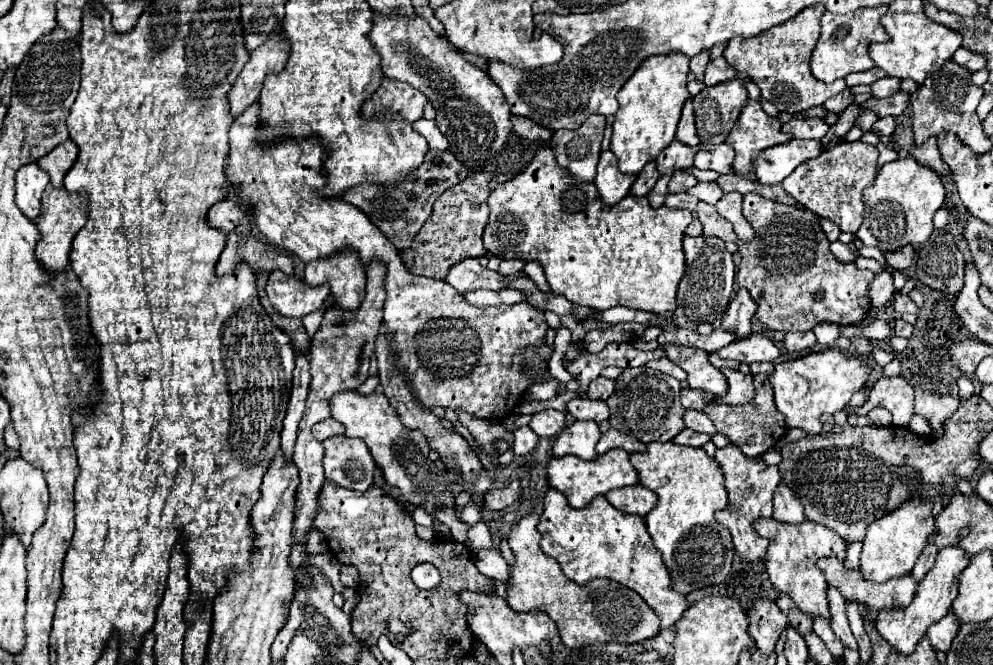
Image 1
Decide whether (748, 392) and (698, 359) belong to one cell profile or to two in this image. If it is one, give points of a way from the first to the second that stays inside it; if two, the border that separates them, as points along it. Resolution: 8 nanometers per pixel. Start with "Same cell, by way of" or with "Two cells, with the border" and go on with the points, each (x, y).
Two cells, with the border (719, 399), (722, 399), (727, 394), (729, 388), (726, 376), (722, 374), (722, 371), (720, 369)

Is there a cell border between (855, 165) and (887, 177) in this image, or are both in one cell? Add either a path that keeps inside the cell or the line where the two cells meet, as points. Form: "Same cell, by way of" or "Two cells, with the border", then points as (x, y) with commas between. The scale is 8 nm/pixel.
Two cells, with the border (855, 234), (862, 225), (865, 212), (863, 201), (864, 188), (873, 184), (875, 177), (878, 175), (879, 167)

